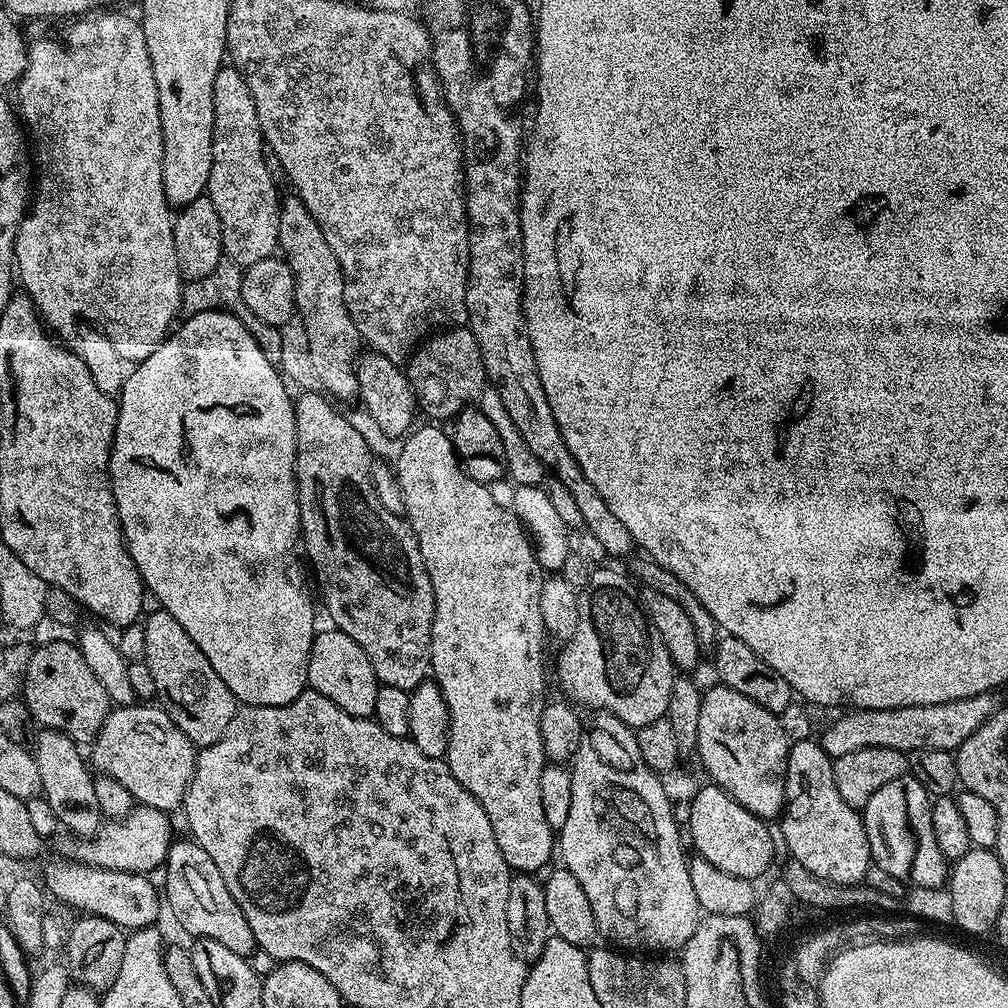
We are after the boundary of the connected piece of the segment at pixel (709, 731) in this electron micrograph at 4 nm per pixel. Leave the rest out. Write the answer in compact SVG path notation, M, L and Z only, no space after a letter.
M719 682L713 685L712 689L704 692L702 698L695 755L700 756L700 764L708 771L707 779L711 783L726 790L730 798L746 806L746 810L750 810L750 814L754 814L759 820L775 821L784 810L784 787L790 747L780 717L777 713L766 710L766 706L758 706L758 702L746 698L746 694L738 694L738 690L732 690Z

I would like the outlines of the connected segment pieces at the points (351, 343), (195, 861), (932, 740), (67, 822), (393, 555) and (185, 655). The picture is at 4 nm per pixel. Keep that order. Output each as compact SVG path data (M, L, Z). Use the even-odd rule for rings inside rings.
M294 194L285 195L280 201L278 238L279 251L296 279L296 310L306 326L319 387L337 401L355 401L360 395L356 361L362 355L362 341L358 326L344 305L344 272L338 266L338 258L334 258L334 250L330 250L330 242L326 242L326 234L322 234L322 226Z
M191 838L177 839L168 848L168 859L164 861L164 884L162 896L172 907L172 916L180 923L180 928L204 942L219 942L234 950L234 954L248 958L256 952L254 930L250 930L250 922L246 922L246 914L234 902L234 894L226 890L226 882L222 882L222 874L218 874L218 866L214 866L214 858L202 850L202 846Z
M995 691L983 692L974 698L955 700L934 706L910 706L909 708L891 708L890 710L870 710L857 708L845 711L821 736L818 743L833 758L842 754L851 754L863 748L889 748L905 754L914 750L946 750L955 753L956 749L985 724L1001 707Z
M43 729L35 737L34 755L38 762L38 771L42 777L43 797L50 802L54 814L58 814L61 829L73 832L79 838L91 838L100 831L102 817L98 806L98 797L94 791L94 772L89 761L82 753L81 745L66 734Z
M304 390L295 397L296 406L296 485L298 486L298 502L300 503L300 531L302 533L302 548L310 559L316 563L316 576L320 579L320 592L324 595L324 608L339 631L345 632L370 658L370 666L374 666L377 681L383 686L398 686L398 690L411 693L424 680L429 679L432 666L432 623L434 622L434 586L430 582L430 574L426 574L426 566L422 562L422 550L416 541L416 535L404 516L395 516L382 502L378 502L378 494L372 481L372 466L374 457L370 446L366 446L366 438L350 426L347 415L335 408L327 395L316 390Z
M163 610L150 612L143 617L142 623L146 634L146 654L142 662L150 666L150 674L154 674L159 707L193 744L205 748L218 742L238 711L236 695L222 678L218 678L218 670L210 666L210 658L198 650L194 638L182 630L174 614Z

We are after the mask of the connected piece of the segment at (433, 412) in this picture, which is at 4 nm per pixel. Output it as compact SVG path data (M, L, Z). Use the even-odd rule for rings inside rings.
M457 326L429 335L412 353L406 364L408 381L421 413L429 421L451 421L469 407L486 387L482 350L476 335L467 326Z

